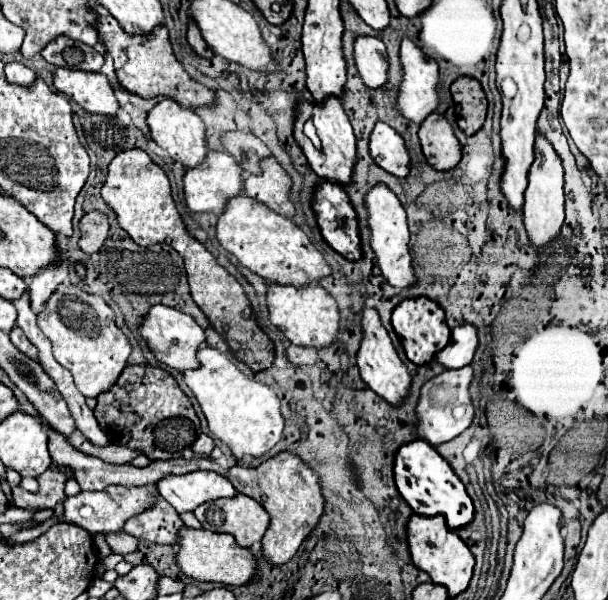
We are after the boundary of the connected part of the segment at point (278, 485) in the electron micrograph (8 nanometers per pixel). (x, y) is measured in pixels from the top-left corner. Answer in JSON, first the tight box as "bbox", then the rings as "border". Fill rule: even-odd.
{"bbox":[227,452,323,566],"border":[[[281,452],[265,460],[257,468],[233,466],[229,468],[227,478],[231,480],[237,492],[257,500],[271,518],[269,528],[261,540],[265,560],[269,560],[273,566],[281,566],[287,560],[291,560],[297,548],[301,546],[301,542],[305,540],[305,536],[319,522],[319,516],[323,512],[323,496],[315,472],[311,472],[297,456],[289,452]]]}

